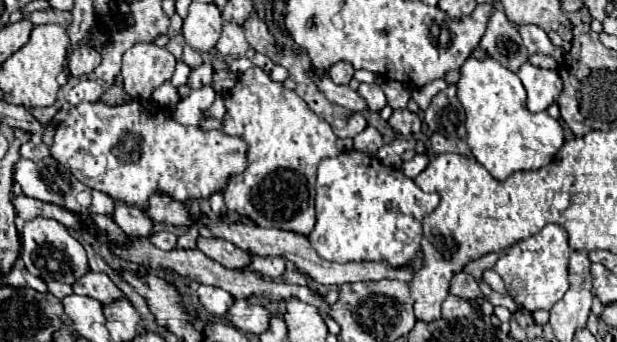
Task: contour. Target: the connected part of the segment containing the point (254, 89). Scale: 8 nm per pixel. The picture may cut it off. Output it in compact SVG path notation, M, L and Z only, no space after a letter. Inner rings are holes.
M253 66L239 76L237 84L225 98L225 116L221 120L219 132L227 136L237 136L243 142L247 142L247 168L239 174L229 176L227 190L223 190L227 210L251 218L257 226L291 230L309 236L309 232L315 226L313 202L315 202L317 166L323 158L333 158L339 154L335 146L337 136L331 124L313 114L313 110L307 106L303 98L297 96L295 90L287 90L281 82L271 80L267 72Z

